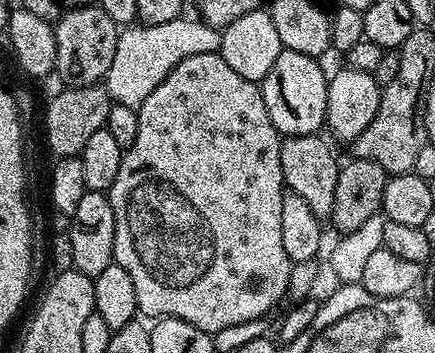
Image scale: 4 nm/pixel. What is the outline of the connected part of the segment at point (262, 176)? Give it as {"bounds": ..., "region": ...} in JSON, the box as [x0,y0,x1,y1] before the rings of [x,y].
{"bounds":[108,53,291,336],"region":[[[221,53],[197,54],[188,56],[148,92],[141,106],[137,107],[140,129],[136,131],[136,144],[125,147],[120,172],[116,172],[116,180],[108,191],[112,204],[112,216],[116,220],[114,233],[114,262],[128,276],[132,276],[132,284],[136,287],[136,304],[139,315],[150,320],[160,318],[179,318],[188,320],[188,324],[196,324],[204,333],[213,336],[221,329],[245,321],[265,319],[266,313],[289,291],[291,262],[288,252],[284,252],[282,233],[280,232],[280,208],[284,183],[280,168],[280,148],[282,138],[272,124],[272,116],[268,116],[268,108],[264,108],[264,96],[261,85],[244,80],[237,72],[224,64]]]}

